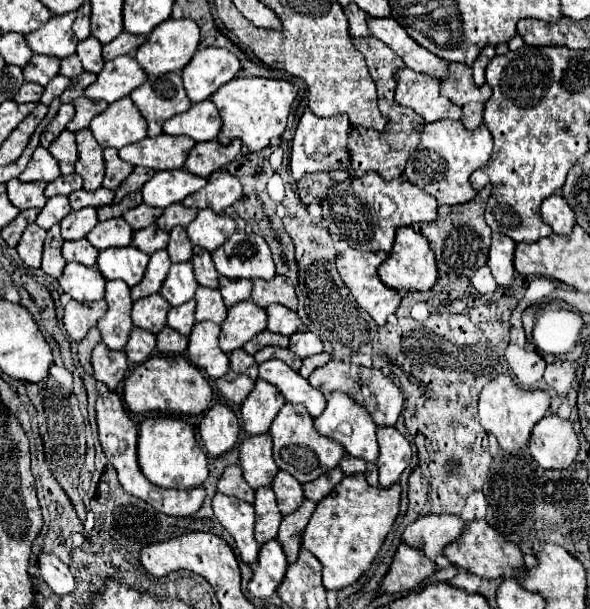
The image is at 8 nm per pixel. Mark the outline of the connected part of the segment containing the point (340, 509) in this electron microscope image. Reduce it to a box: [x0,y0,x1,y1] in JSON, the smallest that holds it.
[301,474,401,590]

